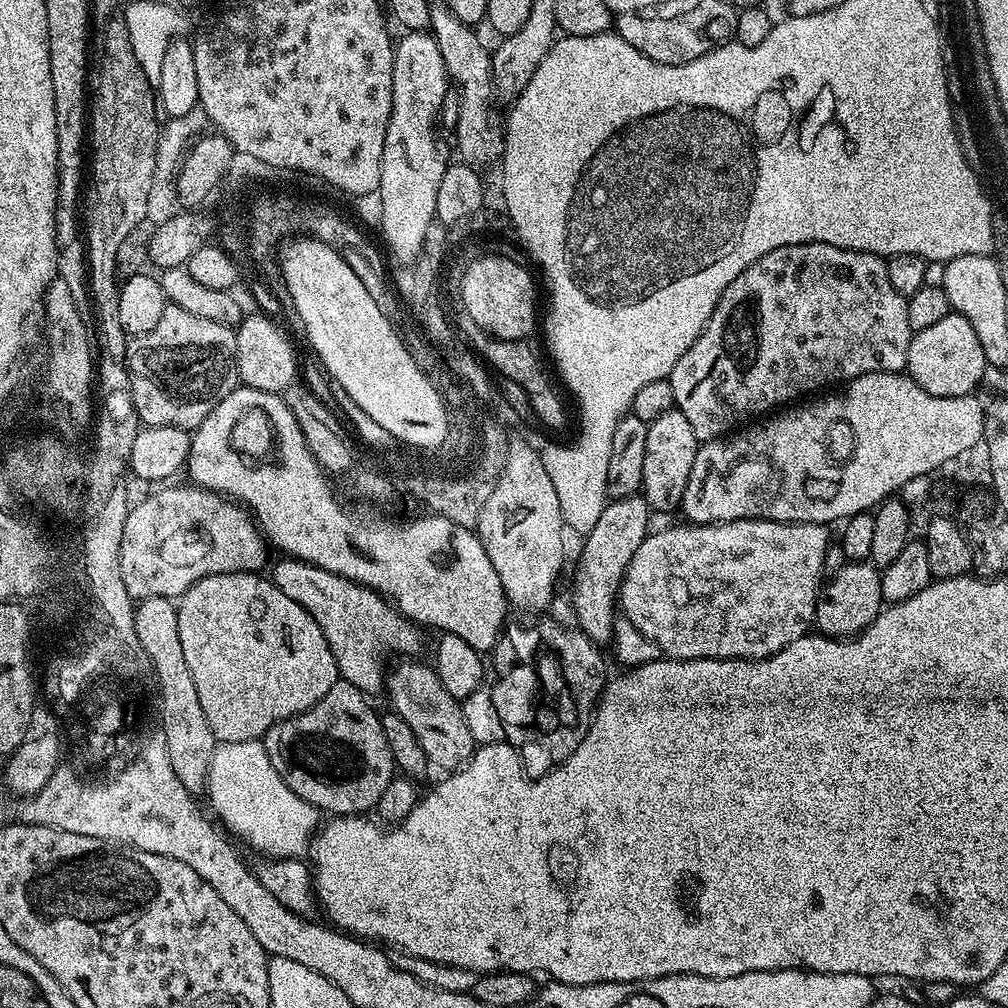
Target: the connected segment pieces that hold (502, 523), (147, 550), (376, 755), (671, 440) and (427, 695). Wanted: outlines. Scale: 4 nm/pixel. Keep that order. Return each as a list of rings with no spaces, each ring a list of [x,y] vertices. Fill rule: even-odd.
[[[513,443],[506,457],[505,468],[494,480],[494,488],[488,492],[488,501],[481,508],[476,533],[486,550],[487,557],[498,573],[505,601],[524,612],[543,613],[552,602],[556,582],[564,566],[564,532],[566,525],[561,516],[558,494],[546,466],[542,466],[540,452],[528,444]]]
[[[172,486],[161,487],[164,488],[161,492],[146,497],[141,504],[133,503],[128,510],[120,542],[120,574],[133,601],[139,602],[151,596],[179,598],[194,586],[194,582],[207,576],[227,572],[259,573],[260,567],[269,563],[269,545],[255,519],[239,503],[199,486],[168,487]]]
[[[337,678],[334,686],[330,686],[330,690],[326,690],[326,694],[322,694],[322,698],[318,698],[318,702],[314,702],[314,706],[310,706],[310,710],[278,722],[262,737],[264,749],[270,758],[270,766],[274,766],[274,770],[278,770],[280,780],[286,782],[286,786],[290,786],[290,790],[294,790],[294,794],[298,794],[298,798],[310,802],[314,807],[320,809],[321,813],[331,814],[333,817],[371,813],[376,807],[378,798],[382,798],[382,790],[386,790],[386,786],[397,775],[396,760],[392,756],[390,742],[386,742],[386,734],[382,730],[380,716],[368,705],[368,700],[369,697],[362,690],[358,690],[358,686]]]
[[[672,407],[661,417],[654,418],[649,423],[648,433],[646,434],[646,458],[642,461],[642,482],[640,487],[648,507],[653,513],[672,512],[675,508],[677,511],[683,505],[686,484],[690,482],[690,470],[694,470],[697,447],[698,441],[694,438],[694,430],[691,428],[686,414],[682,414],[676,407]]]
[[[400,662],[396,669],[386,676],[386,693],[392,699],[391,711],[397,712],[410,730],[414,730],[414,738],[418,738],[429,761],[444,770],[455,770],[472,757],[478,745],[463,717],[461,701],[451,696],[439,680],[435,667],[416,662]]]

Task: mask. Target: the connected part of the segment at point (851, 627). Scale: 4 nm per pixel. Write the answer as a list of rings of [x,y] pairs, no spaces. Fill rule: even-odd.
[[[847,562],[823,585],[822,595],[816,601],[815,627],[829,638],[855,638],[876,621],[876,615],[882,611],[885,603],[882,598],[881,569],[871,562]]]

